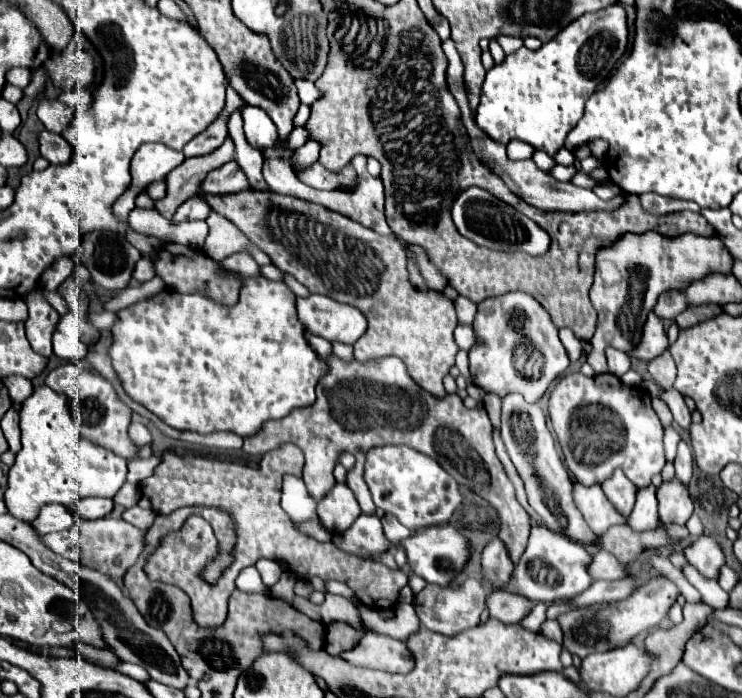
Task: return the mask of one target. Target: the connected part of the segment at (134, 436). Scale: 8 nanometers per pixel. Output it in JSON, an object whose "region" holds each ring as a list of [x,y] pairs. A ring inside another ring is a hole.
{"region":[[[131,424],[131,428],[129,428],[129,436],[131,436],[131,440],[133,440],[139,448],[151,442],[151,434],[149,434],[147,426],[143,426],[143,424]]]}

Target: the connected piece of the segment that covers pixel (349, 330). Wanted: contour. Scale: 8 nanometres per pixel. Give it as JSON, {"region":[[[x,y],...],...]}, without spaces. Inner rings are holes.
{"region":[[[311,294],[309,298],[295,298],[295,306],[301,324],[329,342],[355,344],[367,330],[367,318],[361,310],[335,302],[329,296]]]}

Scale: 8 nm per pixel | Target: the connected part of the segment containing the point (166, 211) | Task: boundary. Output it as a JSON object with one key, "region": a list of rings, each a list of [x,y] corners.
{"region":[[[227,138],[225,144],[221,148],[217,148],[215,152],[207,154],[207,156],[197,156],[197,158],[185,158],[183,164],[179,164],[175,170],[171,170],[167,174],[167,196],[163,200],[155,202],[155,208],[163,214],[163,216],[171,216],[175,214],[175,210],[191,196],[195,196],[199,192],[199,184],[203,182],[203,178],[207,176],[207,172],[223,166],[225,162],[229,162],[234,158],[235,146],[233,142]]]}

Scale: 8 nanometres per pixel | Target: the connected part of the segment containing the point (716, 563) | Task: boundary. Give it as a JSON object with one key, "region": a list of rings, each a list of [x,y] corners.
{"region":[[[699,536],[685,548],[685,558],[697,572],[709,580],[719,576],[719,570],[725,566],[725,554],[719,542],[713,536]]]}

